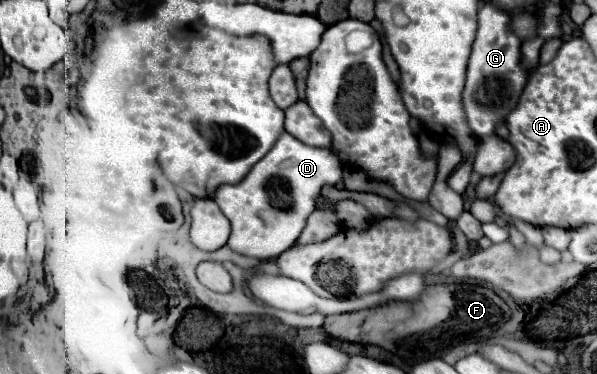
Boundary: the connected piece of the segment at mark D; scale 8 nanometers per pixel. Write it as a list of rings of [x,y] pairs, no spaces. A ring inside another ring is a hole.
[[[284,132],[272,146],[272,150],[250,170],[250,174],[240,184],[224,184],[214,194],[214,202],[220,206],[222,214],[232,224],[228,246],[238,254],[252,256],[258,260],[276,258],[280,252],[284,252],[298,240],[306,218],[314,212],[314,198],[320,194],[322,186],[336,186],[338,182],[342,182],[342,168],[344,166],[340,158],[332,150],[306,146],[288,132]],[[262,210],[270,214],[266,222],[260,218]]]

